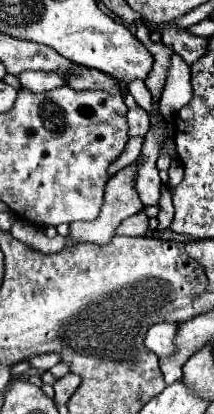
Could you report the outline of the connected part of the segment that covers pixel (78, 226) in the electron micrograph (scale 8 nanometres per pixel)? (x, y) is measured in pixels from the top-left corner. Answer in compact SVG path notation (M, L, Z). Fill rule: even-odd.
M140 157L130 163L128 167L120 169L106 185L106 195L104 195L104 203L102 203L102 211L94 221L78 221L70 225L70 243L66 247L72 247L74 243L98 243L98 245L106 245L114 235L116 235L116 227L130 215L136 215L144 209L140 195L134 189L134 181L136 181L136 165L140 165Z

